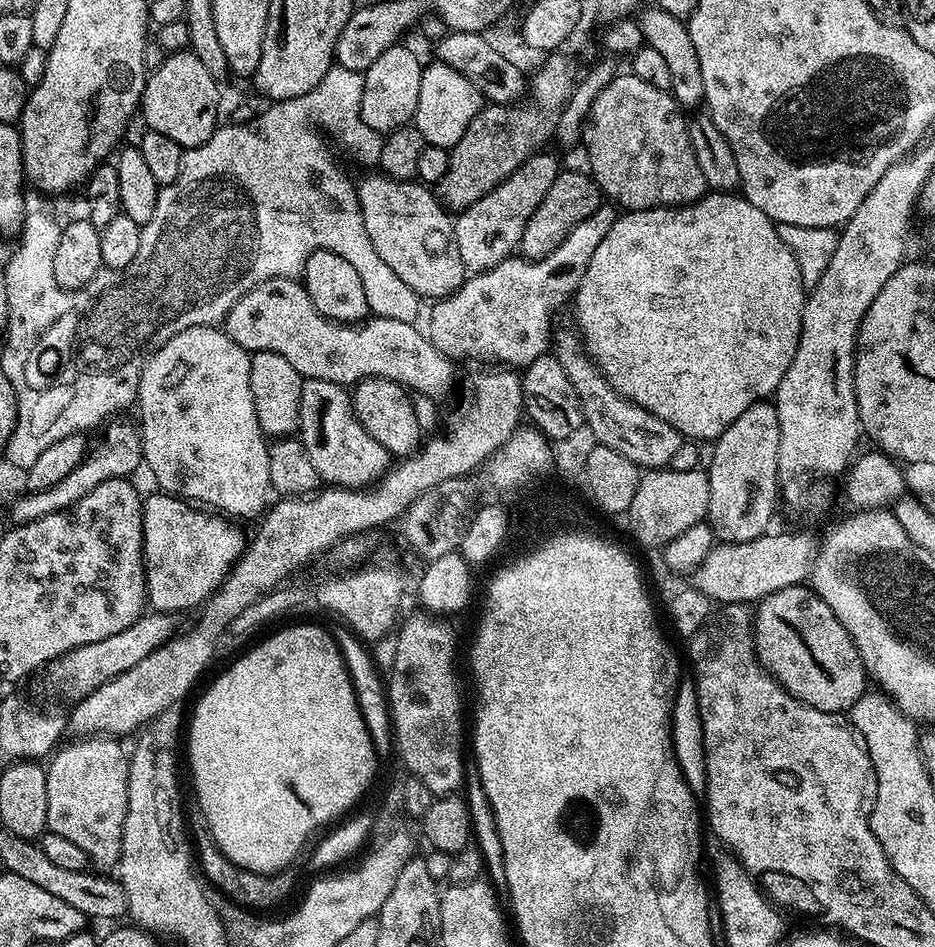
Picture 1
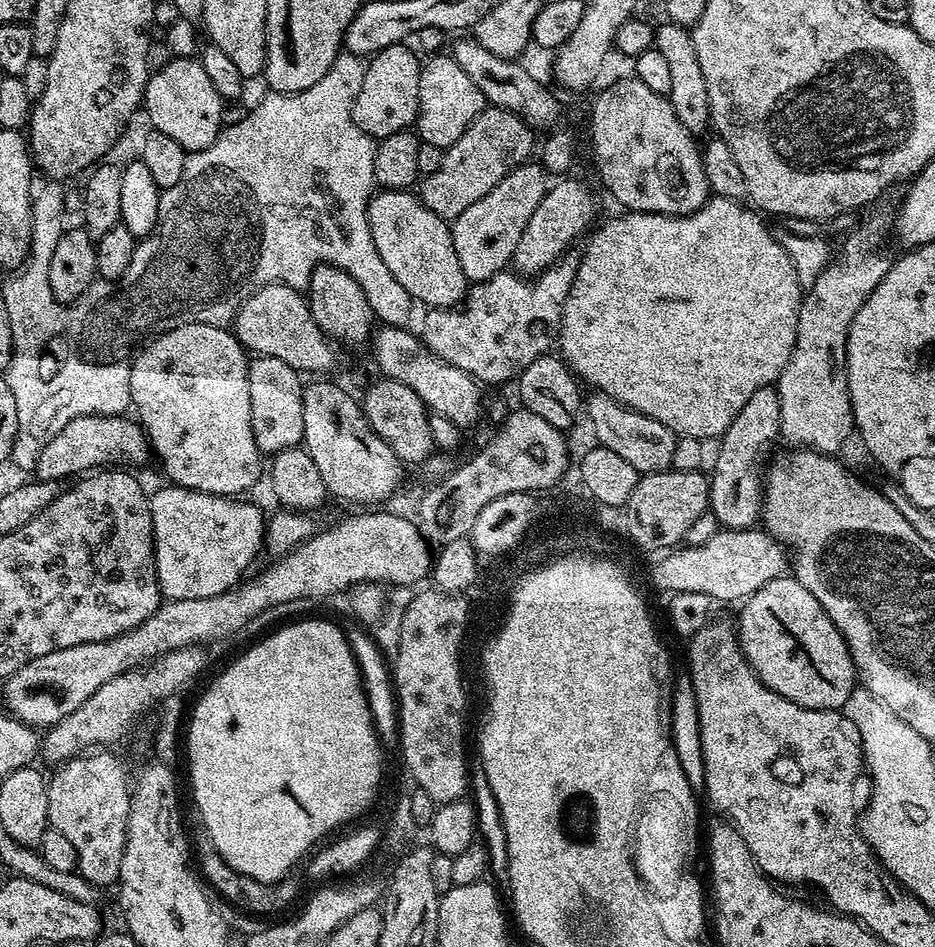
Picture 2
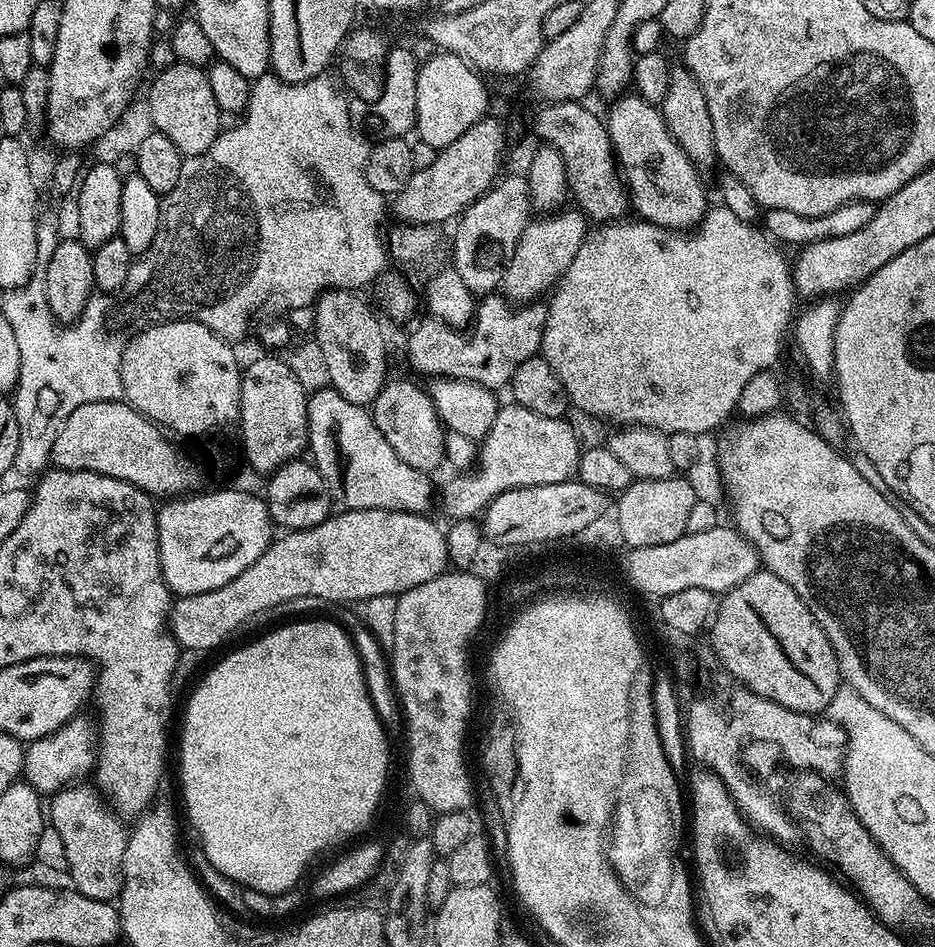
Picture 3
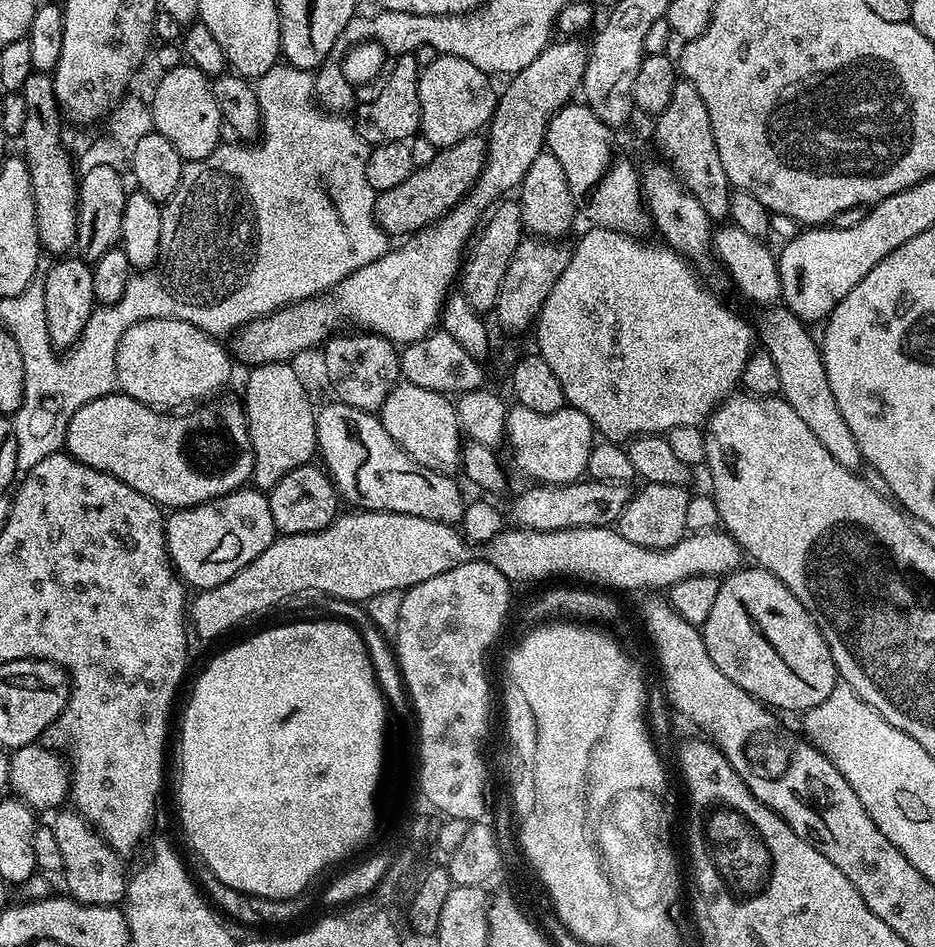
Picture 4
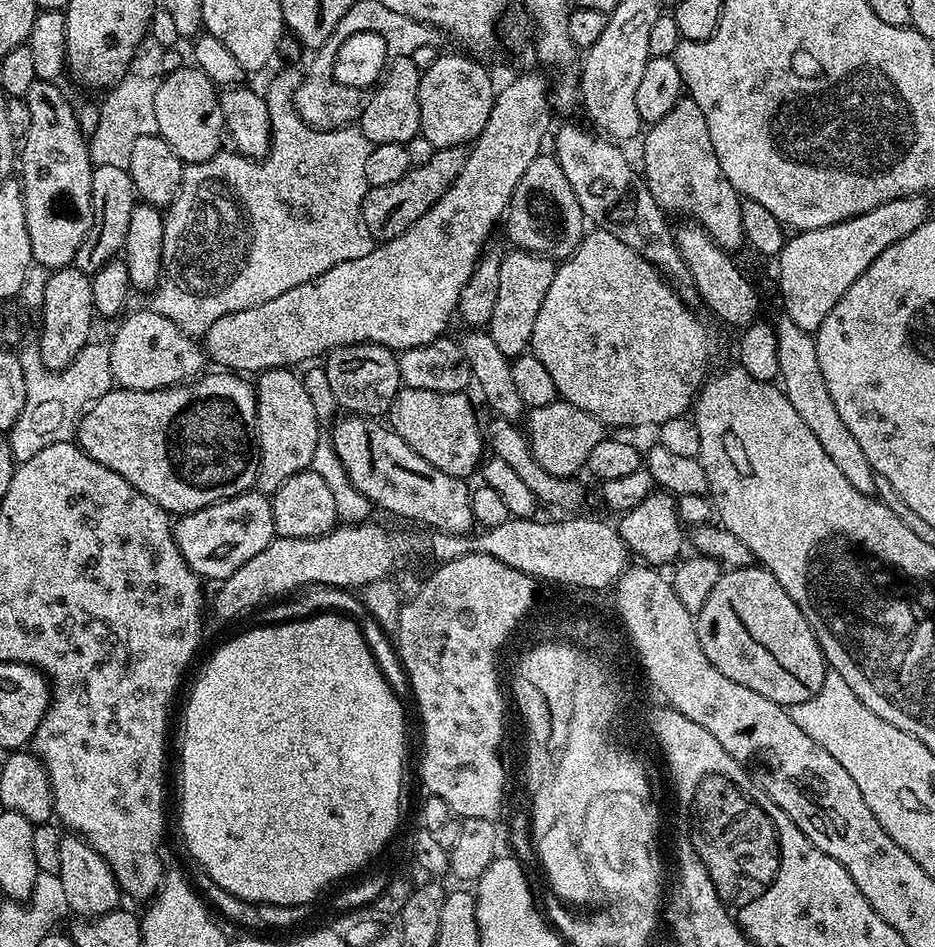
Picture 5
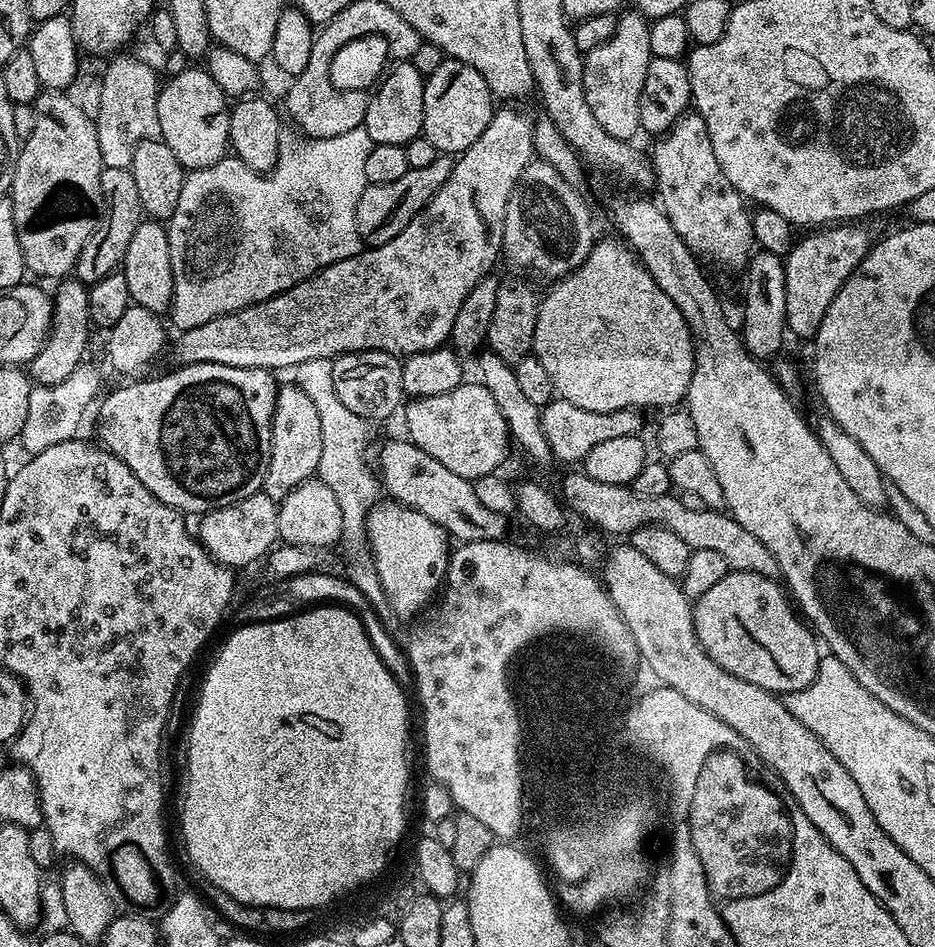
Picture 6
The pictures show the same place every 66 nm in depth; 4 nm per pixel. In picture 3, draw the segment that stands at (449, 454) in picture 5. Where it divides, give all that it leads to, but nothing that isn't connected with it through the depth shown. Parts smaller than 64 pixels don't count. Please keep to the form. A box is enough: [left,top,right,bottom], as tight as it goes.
[370,379,445,474]

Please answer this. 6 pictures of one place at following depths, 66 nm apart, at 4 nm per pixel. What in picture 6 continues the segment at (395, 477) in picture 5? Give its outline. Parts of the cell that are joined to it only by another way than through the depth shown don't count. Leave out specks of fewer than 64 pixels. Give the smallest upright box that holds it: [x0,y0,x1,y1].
[378,438,509,541]

